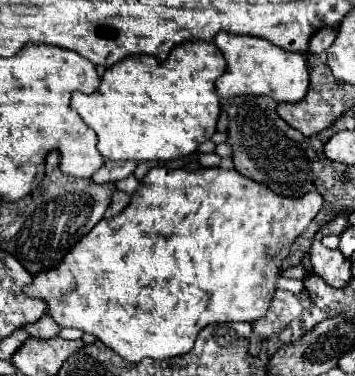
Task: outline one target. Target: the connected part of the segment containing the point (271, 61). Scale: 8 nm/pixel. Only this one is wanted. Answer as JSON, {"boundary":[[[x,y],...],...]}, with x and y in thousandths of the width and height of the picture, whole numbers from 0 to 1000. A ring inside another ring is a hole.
{"boundary":[[[614,90],[603,101],[603,117],[620,128],[642,170],[637,191],[608,213],[608,239],[620,261],[654,266],[665,255],[761,255],[777,271],[834,277],[862,255],[873,229],[862,149],[806,138],[772,122],[766,112],[749,112],[738,101],[710,101],[710,96]]]}

